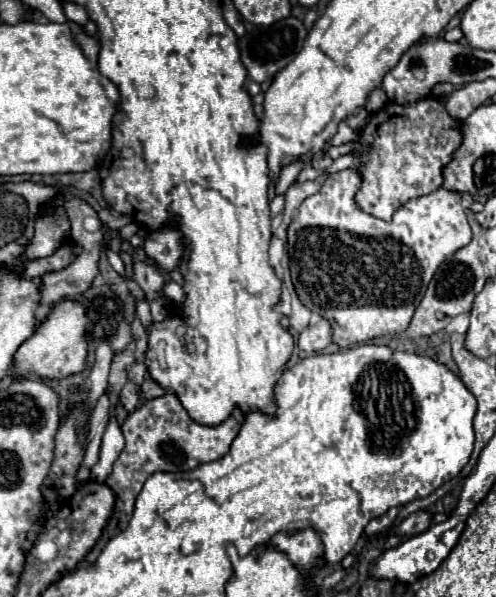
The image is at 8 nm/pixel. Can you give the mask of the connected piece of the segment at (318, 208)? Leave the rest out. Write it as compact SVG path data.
M344 169L330 173L318 193L306 197L288 225L288 255L290 275L298 299L310 311L322 315L332 325L332 341L342 349L364 343L374 337L402 333L414 315L414 309L424 297L424 291L446 255L456 253L472 241L472 229L466 221L460 193L444 187L436 193L416 197L396 209L390 221L382 221L364 213L356 205L356 191L362 175L358 169Z

